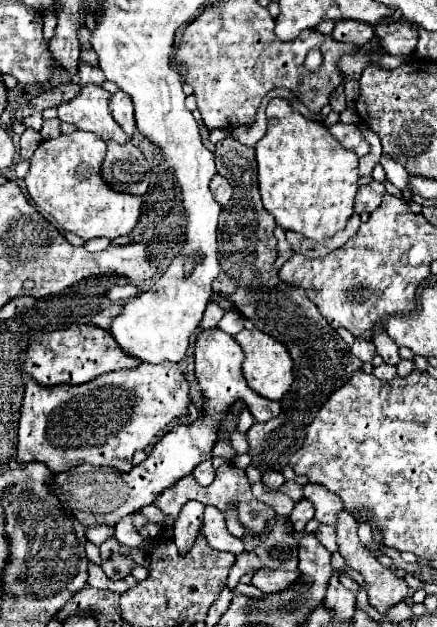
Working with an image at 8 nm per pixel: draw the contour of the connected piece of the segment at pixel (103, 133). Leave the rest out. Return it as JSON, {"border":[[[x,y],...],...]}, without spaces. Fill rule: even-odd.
{"border":[[[82,86],[82,92],[74,100],[58,106],[58,118],[74,124],[78,130],[98,134],[104,142],[114,140],[122,144],[128,136],[112,120],[108,100],[110,94],[102,86]]]}

